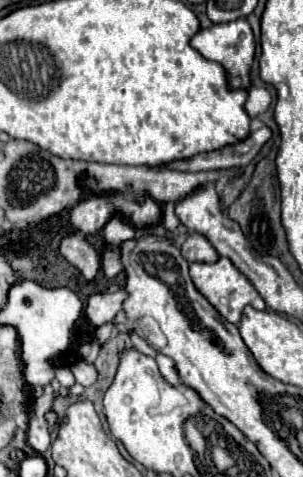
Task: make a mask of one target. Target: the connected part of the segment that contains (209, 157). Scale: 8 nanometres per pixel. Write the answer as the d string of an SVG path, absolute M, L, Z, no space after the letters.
M262 126L260 130L252 132L246 140L226 146L214 152L204 152L194 156L194 160L182 160L182 164L168 164L168 168L184 170L184 172L200 172L200 170L220 170L220 168L244 168L248 166L262 146L270 140L272 130L268 126Z

